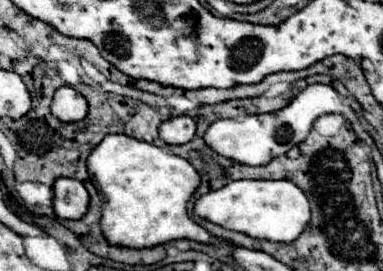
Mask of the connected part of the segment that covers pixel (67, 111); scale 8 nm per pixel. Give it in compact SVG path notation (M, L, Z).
M60 87L52 99L52 115L64 123L82 121L88 113L88 101L74 87Z

